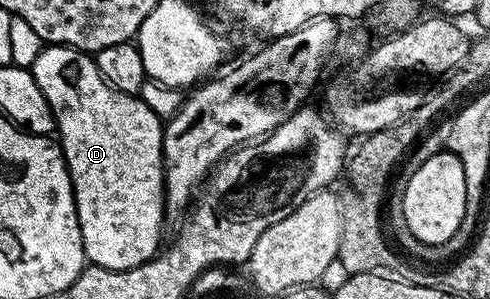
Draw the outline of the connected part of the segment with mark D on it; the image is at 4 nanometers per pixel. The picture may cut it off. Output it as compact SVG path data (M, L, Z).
M42 46L31 70L35 85L39 85L43 97L47 97L47 105L51 105L57 122L56 134L61 134L59 142L73 182L86 260L103 269L120 271L143 265L158 254L162 246L161 222L167 219L162 116L156 115L144 99L117 91L101 76L93 55L73 47Z

